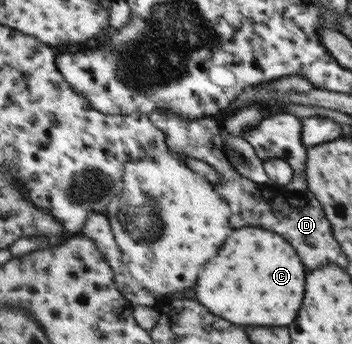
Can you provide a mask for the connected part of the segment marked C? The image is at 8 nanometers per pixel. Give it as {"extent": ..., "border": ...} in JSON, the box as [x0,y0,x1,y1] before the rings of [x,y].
{"extent":[197,226,305,326],"border":[[[259,226],[233,230],[225,250],[201,274],[197,300],[205,302],[213,314],[243,326],[287,326],[297,318],[305,294],[305,268],[285,238]]]}

